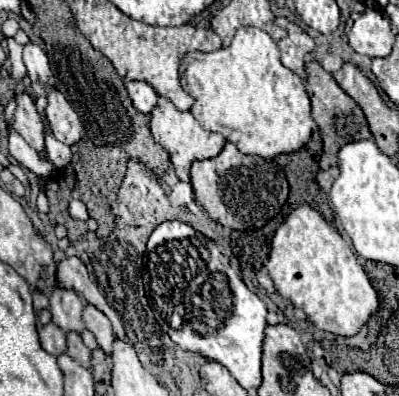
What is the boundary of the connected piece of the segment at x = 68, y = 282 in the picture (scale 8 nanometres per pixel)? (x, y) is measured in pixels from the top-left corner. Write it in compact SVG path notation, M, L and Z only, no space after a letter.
M66 257L66 259L62 259L62 261L56 265L56 279L58 279L58 285L60 285L60 287L68 287L68 289L74 289L74 291L82 293L84 299L86 299L90 305L94 305L96 309L100 309L100 311L112 321L112 327L114 327L116 337L124 339L122 319L120 319L118 313L108 305L104 293L102 293L102 291L98 289L98 285L90 279L86 265L84 265L78 257Z

